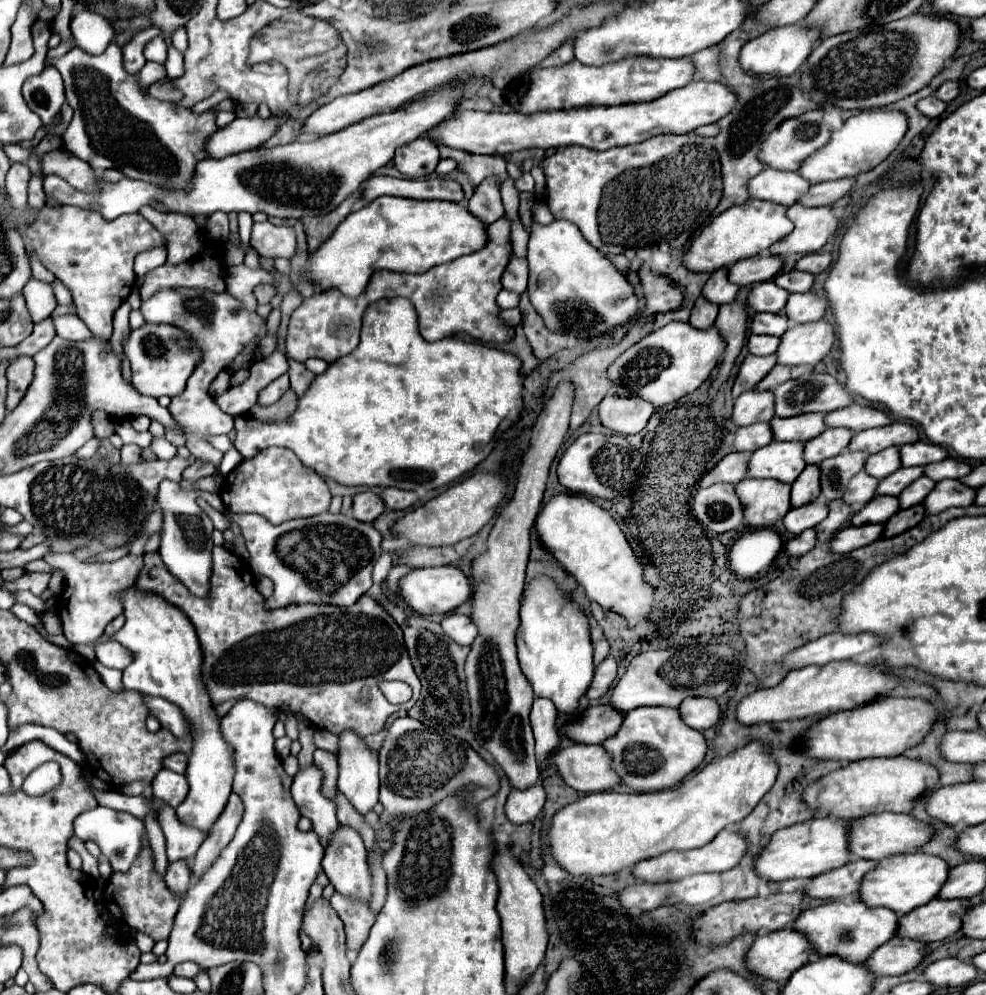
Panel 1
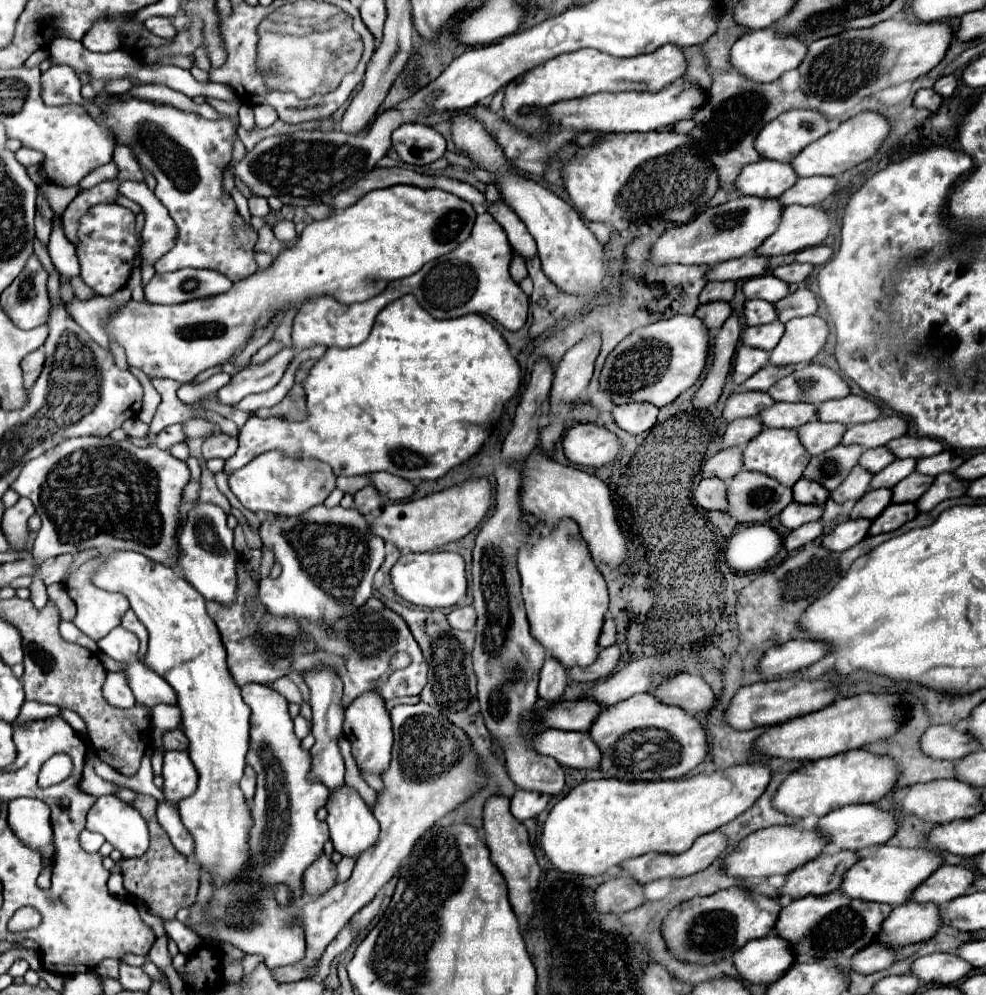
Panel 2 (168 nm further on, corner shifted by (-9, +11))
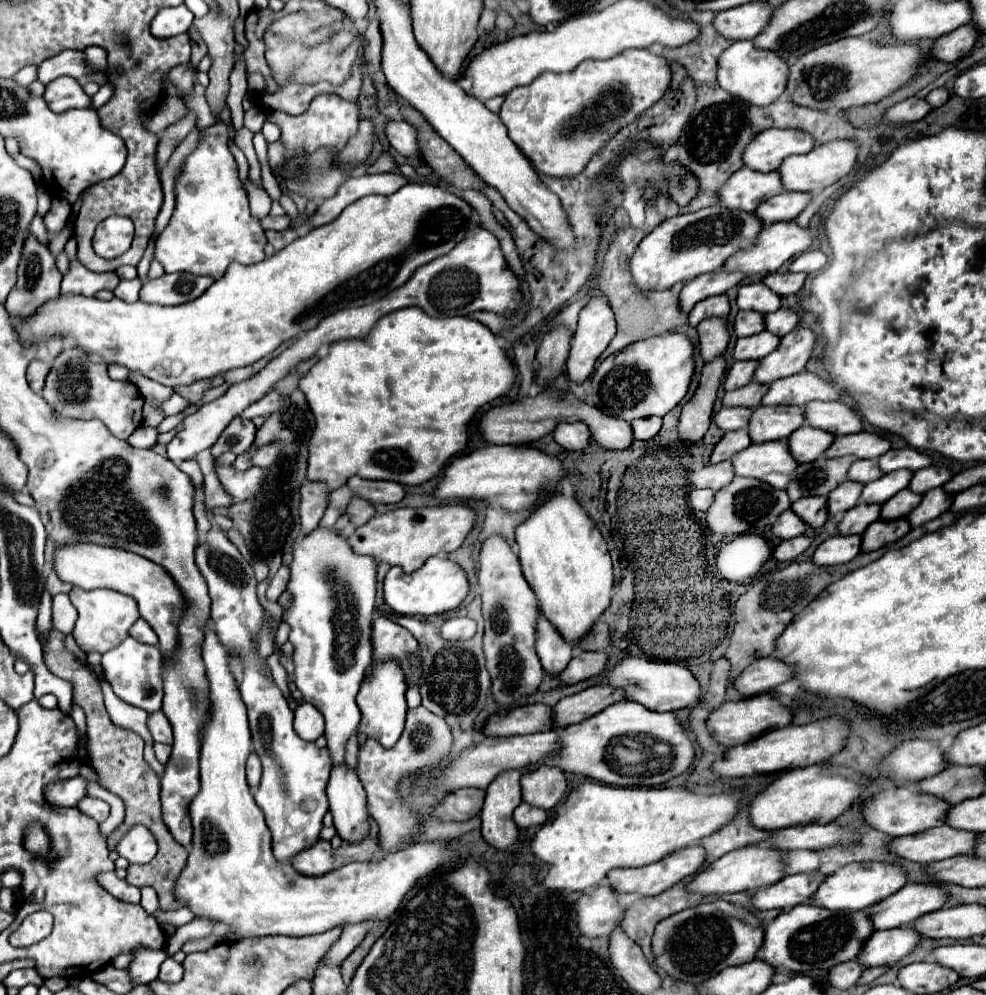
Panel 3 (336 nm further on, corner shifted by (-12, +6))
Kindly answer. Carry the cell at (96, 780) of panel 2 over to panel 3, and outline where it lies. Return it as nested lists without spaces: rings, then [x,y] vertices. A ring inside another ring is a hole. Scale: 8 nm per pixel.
[[[74,776],[68,780],[54,780],[50,786],[46,786],[44,796],[54,806],[74,806],[80,802],[82,796],[86,796],[86,780],[82,776]]]

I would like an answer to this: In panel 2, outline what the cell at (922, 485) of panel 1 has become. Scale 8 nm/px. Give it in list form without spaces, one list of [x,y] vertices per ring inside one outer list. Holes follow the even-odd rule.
[[[911,473],[899,485],[893,487],[893,503],[905,503],[905,501],[917,501],[933,483],[935,477],[931,475],[921,475],[921,473]]]

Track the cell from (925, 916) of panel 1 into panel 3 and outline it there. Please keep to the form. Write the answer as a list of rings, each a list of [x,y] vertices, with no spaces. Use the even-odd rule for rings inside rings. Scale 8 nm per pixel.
[[[914,928],[878,930],[878,932],[872,932],[872,936],[866,940],[856,960],[866,968],[894,964],[906,954],[910,954],[918,944],[918,940],[920,938]]]

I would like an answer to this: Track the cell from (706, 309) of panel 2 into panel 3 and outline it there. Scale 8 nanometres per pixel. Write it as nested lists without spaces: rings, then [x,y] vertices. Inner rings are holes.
[[[708,318],[706,322],[698,324],[698,342],[700,342],[700,356],[706,362],[712,362],[718,358],[726,346],[728,346],[728,330],[726,330],[726,320],[718,318]]]

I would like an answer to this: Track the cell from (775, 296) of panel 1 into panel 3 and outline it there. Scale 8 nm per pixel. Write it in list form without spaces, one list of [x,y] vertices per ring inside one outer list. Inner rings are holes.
[[[762,282],[740,286],[736,304],[740,310],[754,310],[760,314],[770,314],[780,308],[780,296],[766,288]]]

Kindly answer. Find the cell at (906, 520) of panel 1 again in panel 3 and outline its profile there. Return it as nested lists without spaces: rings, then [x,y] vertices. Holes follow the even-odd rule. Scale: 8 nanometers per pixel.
[[[898,518],[898,520],[890,520],[890,522],[876,520],[862,534],[862,552],[872,552],[886,544],[892,544],[892,542],[900,540],[908,530],[910,530],[910,524],[906,518]]]

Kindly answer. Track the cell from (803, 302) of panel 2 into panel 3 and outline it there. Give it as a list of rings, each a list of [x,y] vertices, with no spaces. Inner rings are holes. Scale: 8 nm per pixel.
[[[780,308],[772,314],[766,314],[764,316],[764,322],[766,322],[766,330],[776,334],[778,338],[782,338],[784,334],[792,332],[798,324],[798,316],[794,314],[794,310],[786,310],[786,308]]]

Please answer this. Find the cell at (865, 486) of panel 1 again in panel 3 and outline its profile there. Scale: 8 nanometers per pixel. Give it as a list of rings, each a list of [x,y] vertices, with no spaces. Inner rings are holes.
[[[842,482],[838,488],[834,488],[830,494],[828,494],[828,514],[830,516],[840,516],[840,512],[846,512],[850,508],[854,508],[858,504],[858,498],[860,498],[860,492],[862,492],[862,484],[858,482]]]

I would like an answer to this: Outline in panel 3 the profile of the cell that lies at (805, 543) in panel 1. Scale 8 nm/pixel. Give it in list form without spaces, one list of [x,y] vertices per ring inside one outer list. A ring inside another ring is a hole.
[[[796,536],[796,538],[784,540],[784,542],[780,542],[780,544],[774,548],[772,558],[776,558],[778,562],[792,562],[792,560],[796,560],[810,544],[812,544],[812,538],[808,538],[808,536]]]

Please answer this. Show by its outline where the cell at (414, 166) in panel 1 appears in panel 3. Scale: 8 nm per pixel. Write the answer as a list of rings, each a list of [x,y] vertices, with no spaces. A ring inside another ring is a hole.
[[[388,120],[384,132],[386,132],[386,138],[388,138],[390,146],[396,148],[400,154],[404,154],[404,156],[420,154],[418,144],[416,144],[416,130],[408,122]]]

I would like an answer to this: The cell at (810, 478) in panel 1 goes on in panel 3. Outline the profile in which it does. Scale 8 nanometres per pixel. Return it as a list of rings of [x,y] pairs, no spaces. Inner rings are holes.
[[[800,498],[792,504],[794,514],[798,514],[806,526],[820,528],[824,526],[828,514],[826,514],[826,498]]]

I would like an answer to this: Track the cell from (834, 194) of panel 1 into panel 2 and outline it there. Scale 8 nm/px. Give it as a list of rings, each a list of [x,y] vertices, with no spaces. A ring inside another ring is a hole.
[[[805,177],[799,179],[791,189],[787,189],[779,201],[787,207],[793,203],[799,205],[815,205],[825,201],[829,195],[837,191],[837,177]]]

